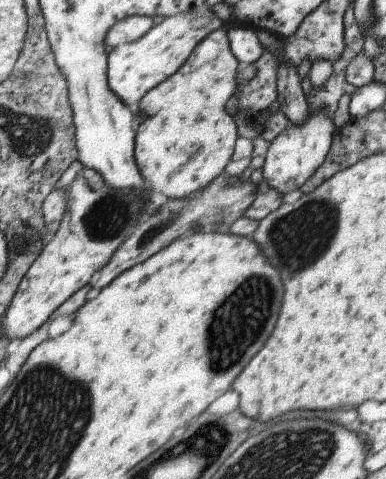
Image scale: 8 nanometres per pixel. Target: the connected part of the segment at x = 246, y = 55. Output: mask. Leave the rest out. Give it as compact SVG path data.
M236 25L229 26L227 34L232 54L236 56L240 64L246 66L260 60L264 48L255 31Z

